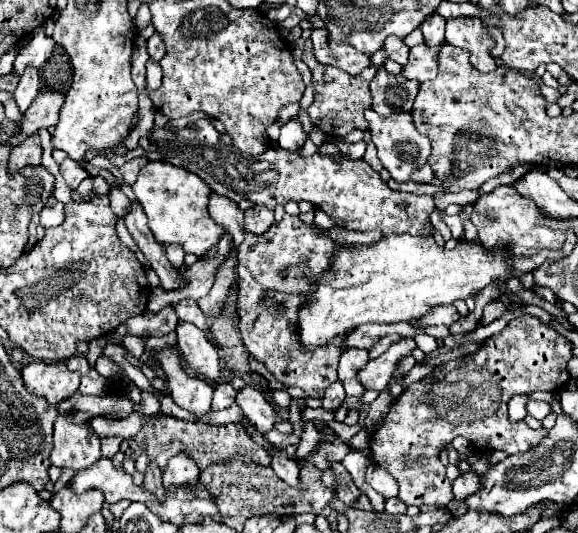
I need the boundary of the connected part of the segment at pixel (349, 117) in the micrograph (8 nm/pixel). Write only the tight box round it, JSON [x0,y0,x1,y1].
[303,40,377,136]

